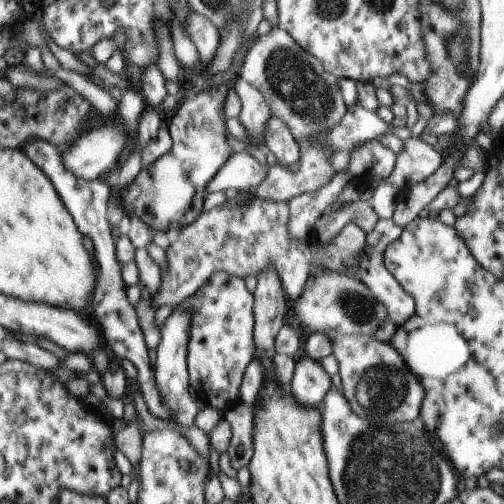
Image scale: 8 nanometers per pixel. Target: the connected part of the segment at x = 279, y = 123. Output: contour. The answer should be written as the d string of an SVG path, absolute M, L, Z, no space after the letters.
M271 116L271 120L267 122L269 124L265 128L265 147L274 153L276 162L281 167L289 168L301 161L300 144L285 121L277 116Z

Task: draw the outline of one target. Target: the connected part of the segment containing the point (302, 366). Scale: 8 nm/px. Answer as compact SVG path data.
M302 353L298 356L296 370L291 382L295 400L301 406L320 408L327 391L331 388L330 378L317 360Z

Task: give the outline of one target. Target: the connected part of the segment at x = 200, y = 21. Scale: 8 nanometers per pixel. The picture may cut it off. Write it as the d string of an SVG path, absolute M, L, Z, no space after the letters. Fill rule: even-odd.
M191 10L185 20L186 32L199 52L199 60L203 65L209 65L215 60L221 42L220 30L207 16Z

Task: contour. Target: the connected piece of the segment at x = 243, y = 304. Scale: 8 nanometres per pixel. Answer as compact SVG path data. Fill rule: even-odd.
M217 271L188 301L194 304L188 347L191 384L198 393L198 398L201 398L205 405L225 414L240 402L239 396L241 396L245 370L249 368L249 364L255 360L255 354L257 354L255 295L249 292L246 279Z

